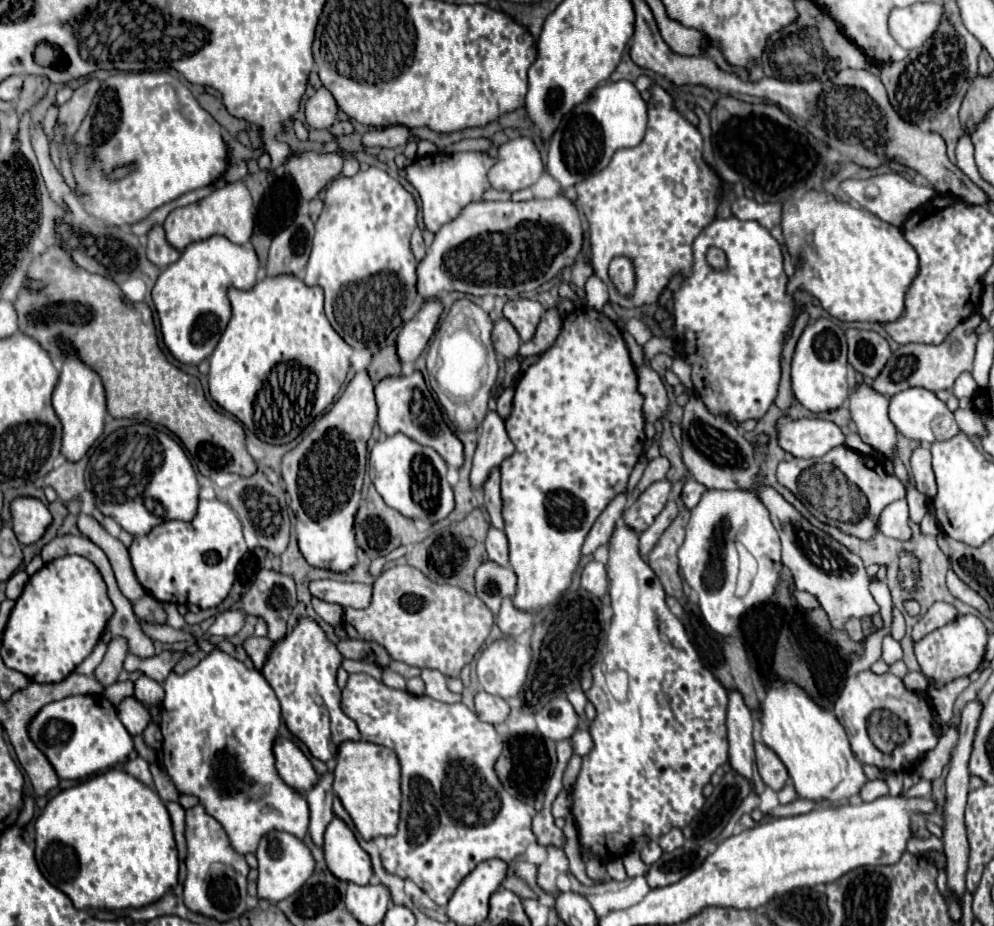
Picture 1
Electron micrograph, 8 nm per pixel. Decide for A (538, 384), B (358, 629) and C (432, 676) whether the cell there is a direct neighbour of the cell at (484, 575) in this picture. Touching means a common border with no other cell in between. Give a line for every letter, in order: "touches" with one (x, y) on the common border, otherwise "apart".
A: touches (516, 579)
B: touches (484, 603)
C: apart

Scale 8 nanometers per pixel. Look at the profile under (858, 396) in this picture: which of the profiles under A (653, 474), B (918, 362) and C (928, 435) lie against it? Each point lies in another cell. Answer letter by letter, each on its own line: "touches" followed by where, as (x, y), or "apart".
A: apart
B: touches (877, 391)
C: touches (891, 419)

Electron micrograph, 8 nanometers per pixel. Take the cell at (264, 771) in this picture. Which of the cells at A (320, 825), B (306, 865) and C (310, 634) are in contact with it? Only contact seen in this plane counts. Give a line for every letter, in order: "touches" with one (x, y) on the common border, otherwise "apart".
A: touches (308, 811)
B: touches (279, 831)
C: touches (273, 691)

